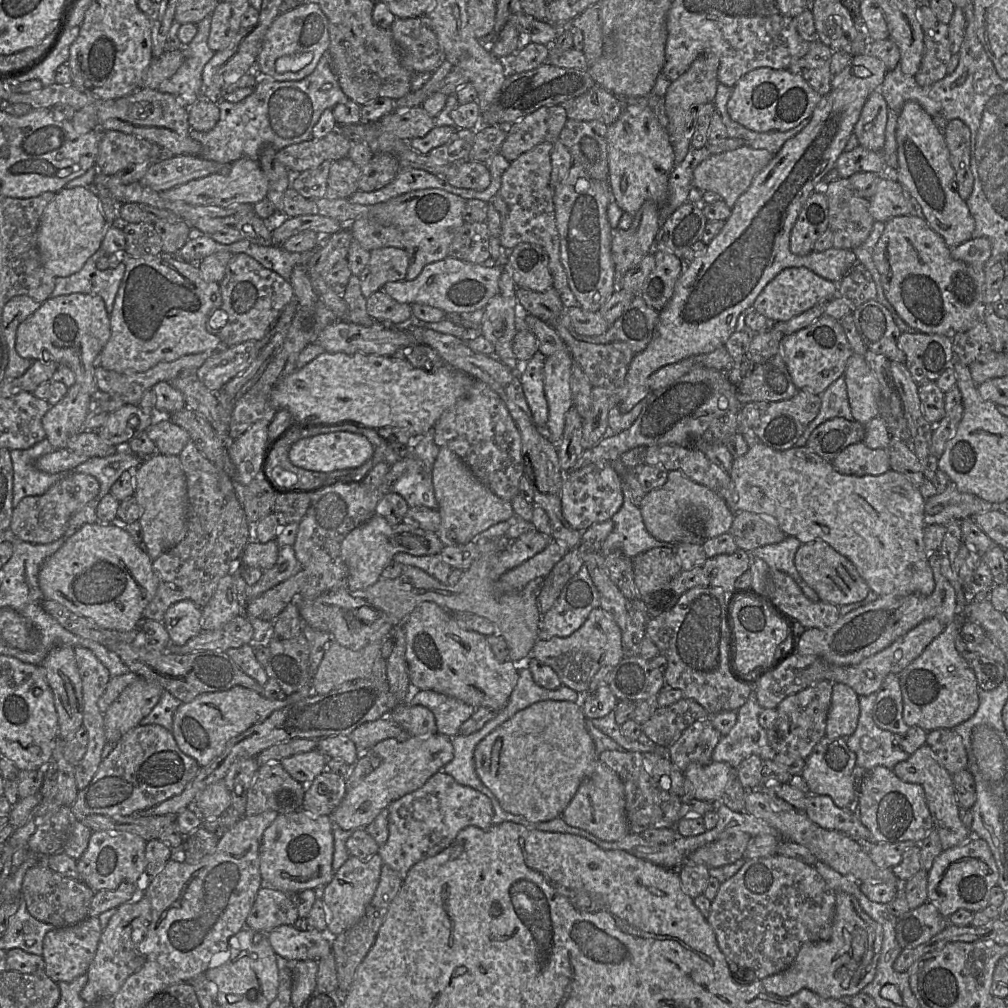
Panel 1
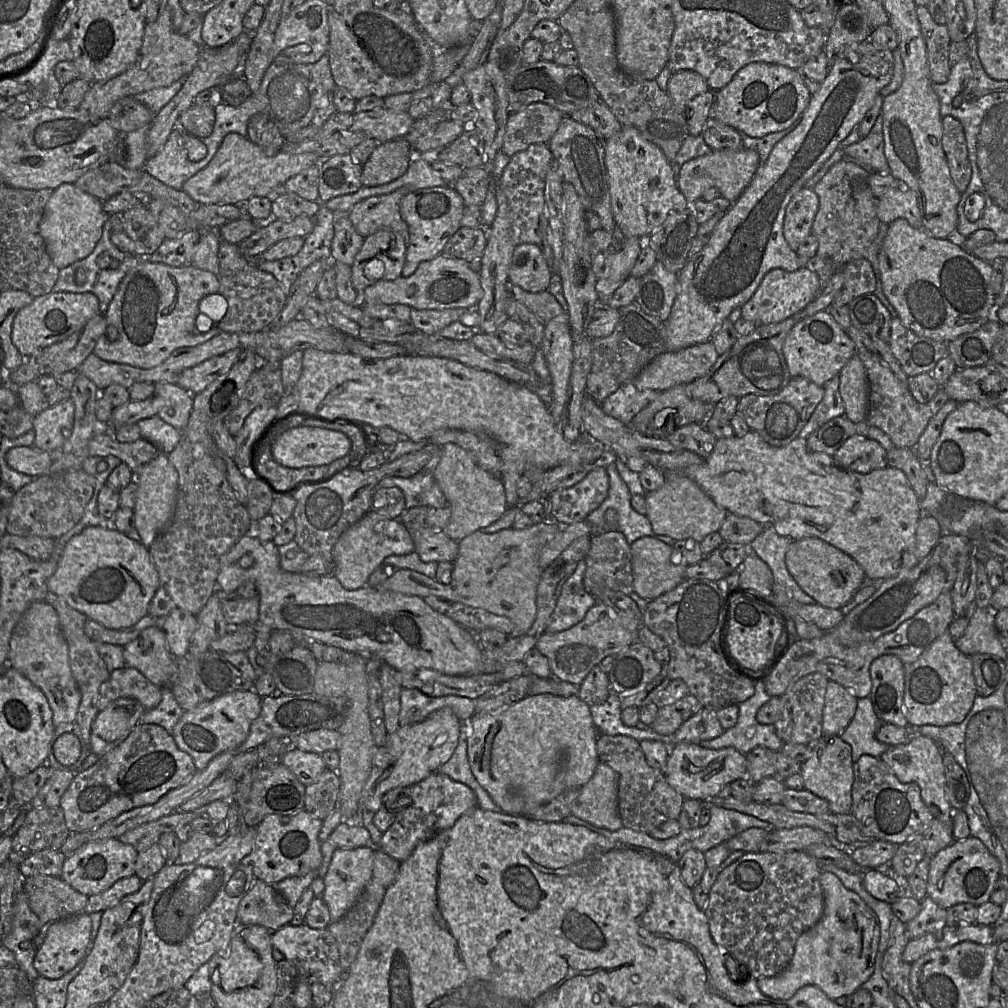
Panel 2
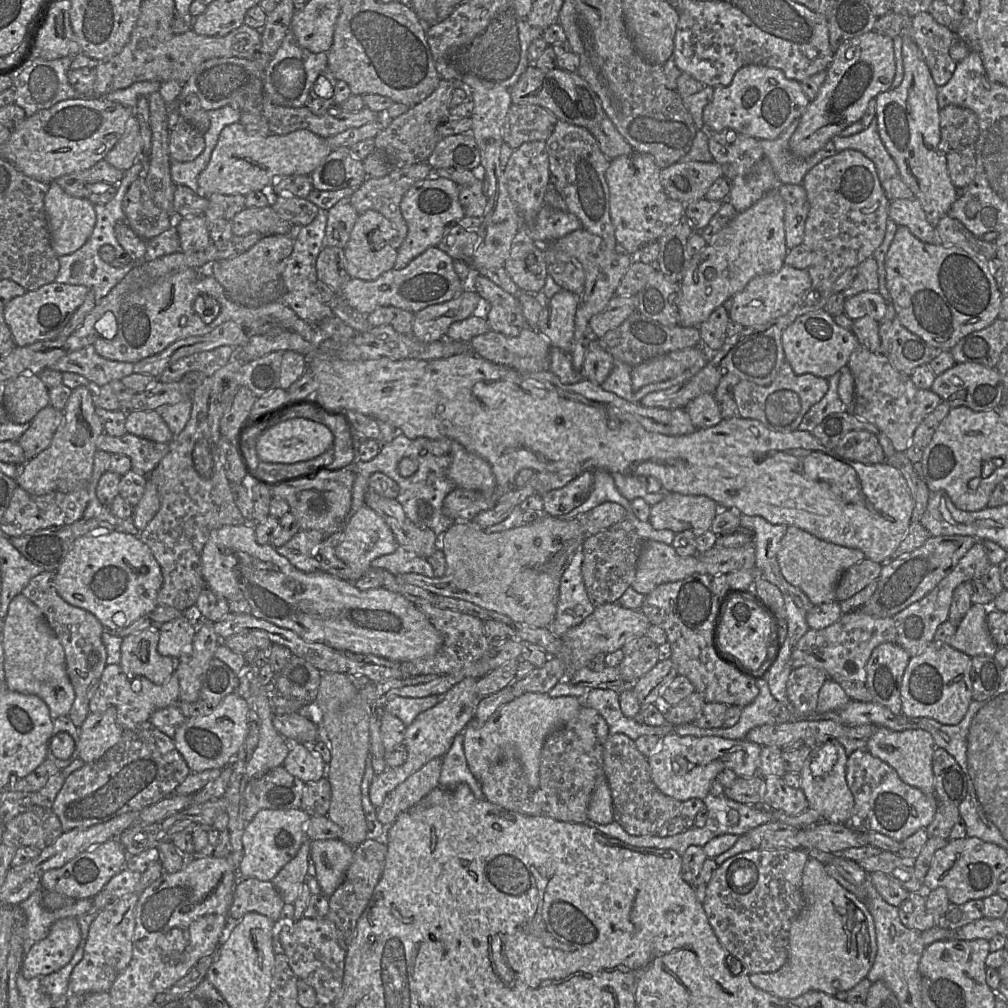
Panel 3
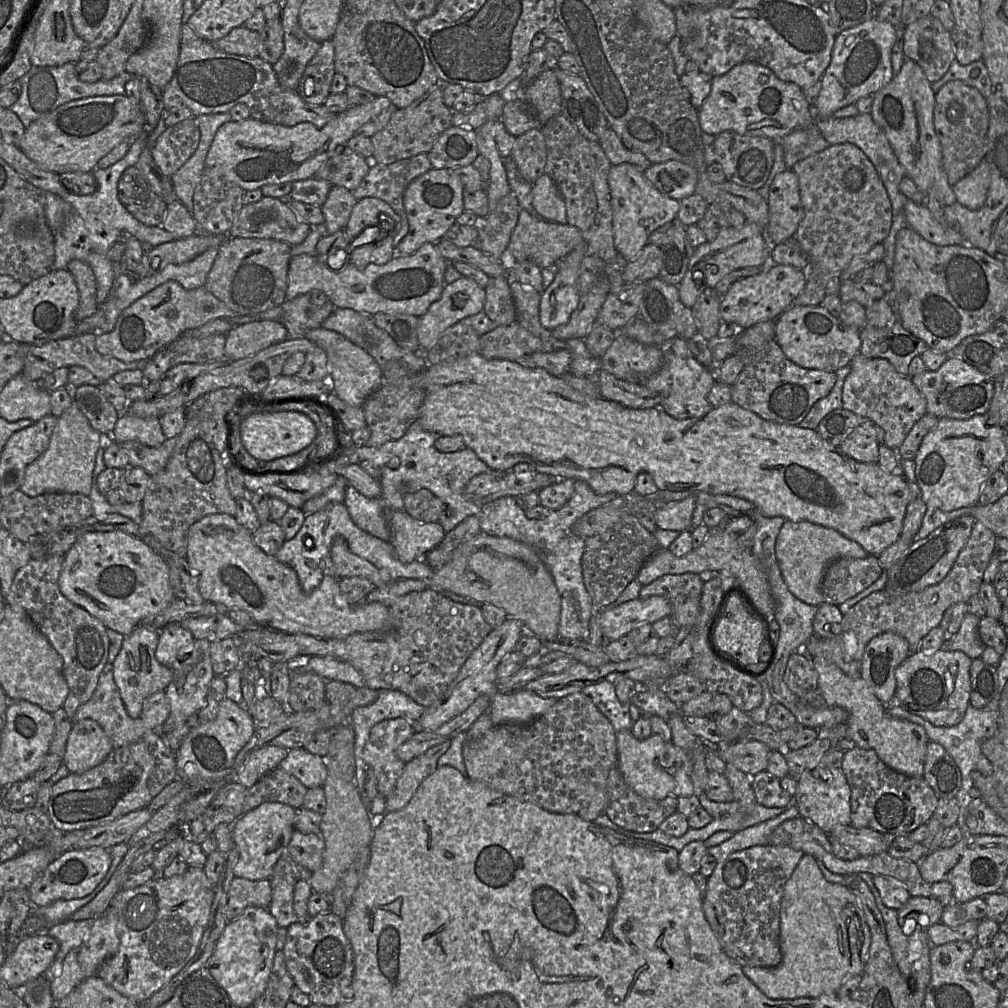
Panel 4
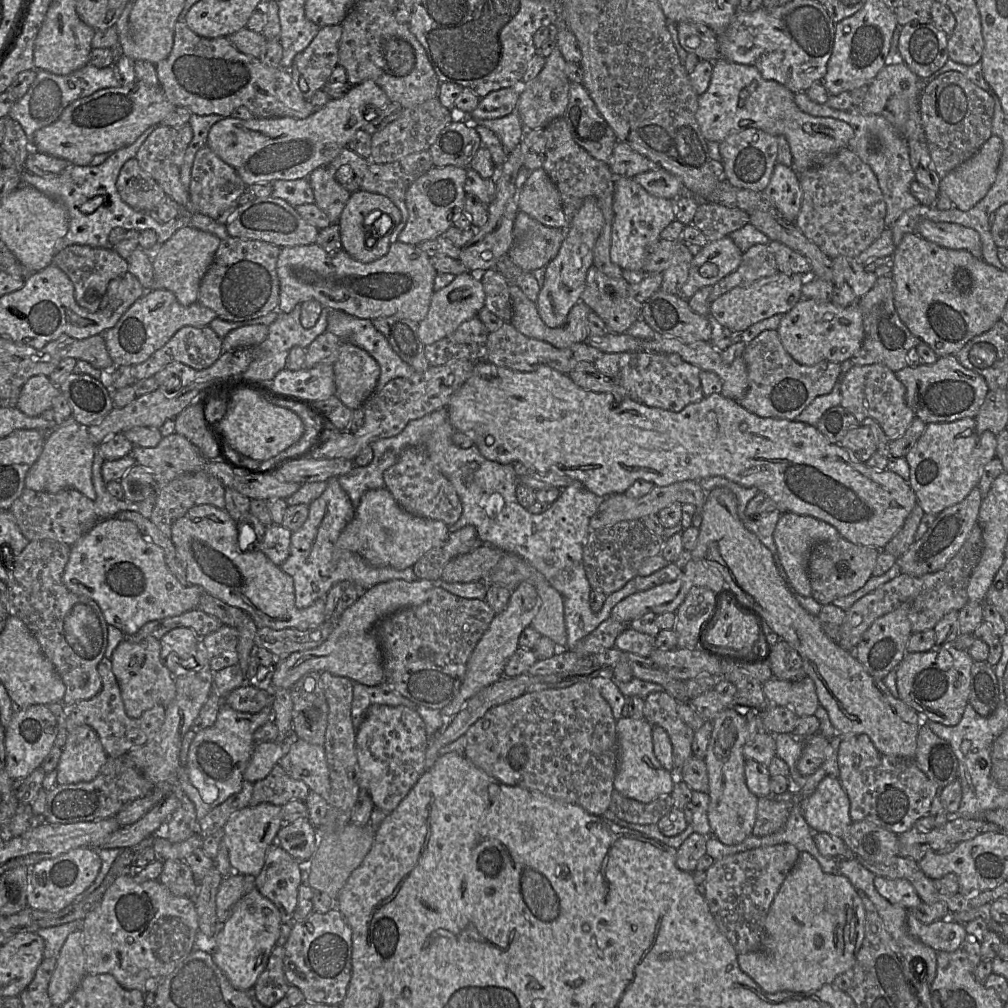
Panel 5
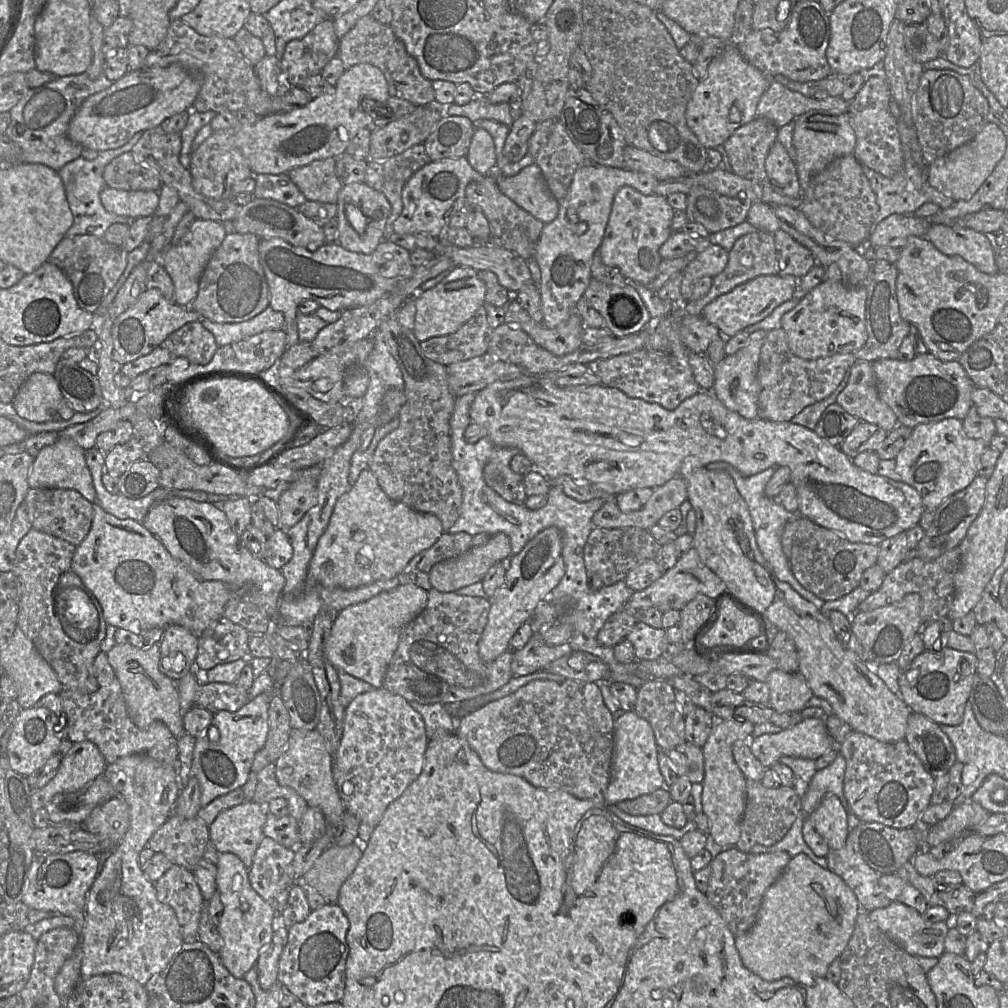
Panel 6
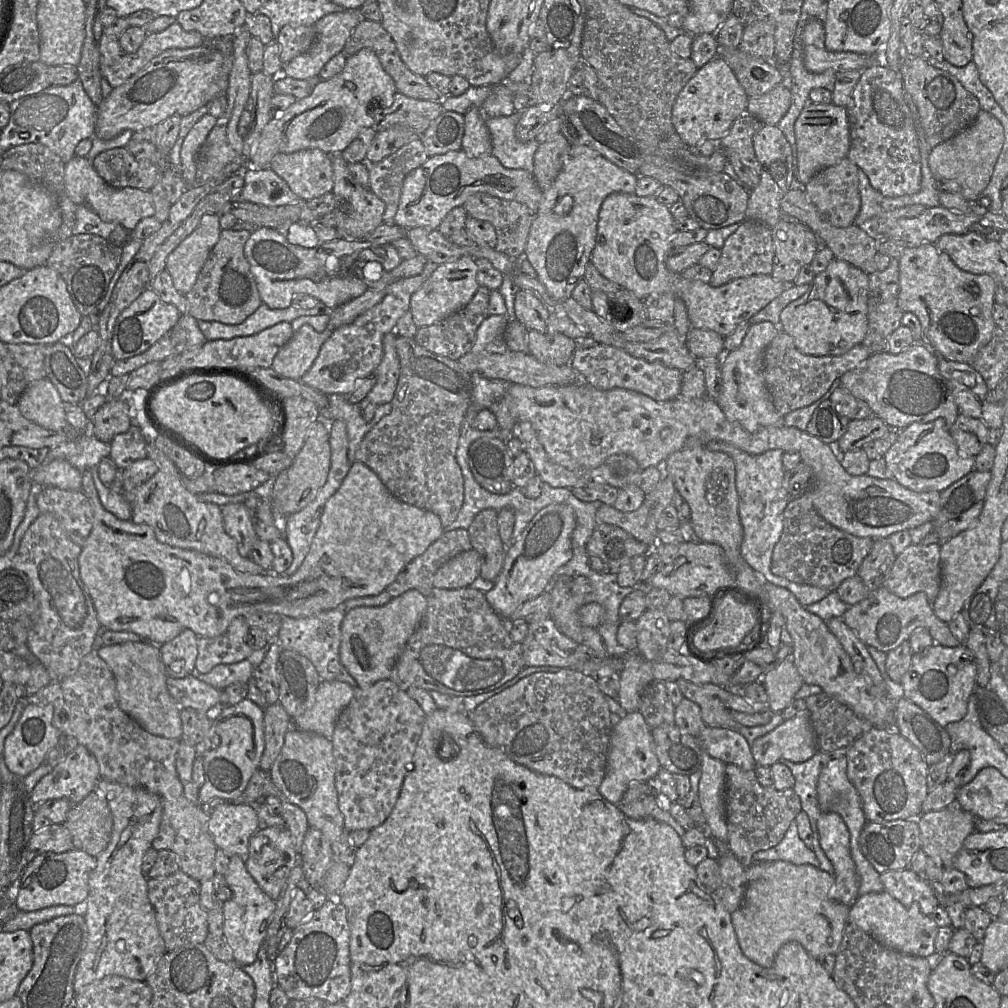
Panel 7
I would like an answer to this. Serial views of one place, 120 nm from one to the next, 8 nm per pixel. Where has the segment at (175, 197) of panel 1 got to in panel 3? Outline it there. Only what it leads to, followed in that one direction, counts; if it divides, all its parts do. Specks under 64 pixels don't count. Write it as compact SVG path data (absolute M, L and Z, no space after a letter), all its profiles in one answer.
M233 123L224 127L218 142L211 154L207 167L198 176L197 195L207 198L211 194L247 196L251 192L267 190L271 192L272 186L279 178L292 175L310 176L318 165L326 158L332 149L326 138L322 138L309 130L300 129L287 135L260 135L248 132L240 123Z

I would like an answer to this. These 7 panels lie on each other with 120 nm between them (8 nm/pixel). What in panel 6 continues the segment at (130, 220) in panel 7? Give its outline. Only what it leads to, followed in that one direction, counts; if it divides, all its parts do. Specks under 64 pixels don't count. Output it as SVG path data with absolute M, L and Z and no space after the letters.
M106 187L100 194L105 209L132 219L152 217L159 205L157 191L128 191Z

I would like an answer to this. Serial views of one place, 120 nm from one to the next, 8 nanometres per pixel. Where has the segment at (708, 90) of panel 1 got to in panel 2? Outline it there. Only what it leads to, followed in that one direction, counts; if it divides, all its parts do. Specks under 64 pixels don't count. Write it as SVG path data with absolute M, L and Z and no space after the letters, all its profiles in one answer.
M692 70L674 72L668 82L667 93L678 112L685 114L687 104L696 96L709 90L706 80Z

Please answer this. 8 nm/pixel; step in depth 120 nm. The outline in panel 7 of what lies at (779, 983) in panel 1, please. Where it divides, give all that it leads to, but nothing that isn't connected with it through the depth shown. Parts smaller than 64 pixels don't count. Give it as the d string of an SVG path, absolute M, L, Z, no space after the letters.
M786 861L755 862L746 867L749 881L742 905L731 913L732 924L743 954L756 965L771 967L780 948L789 942L799 943L813 958L837 952L844 928L849 922L850 906L831 899L834 876L810 864L795 865Z

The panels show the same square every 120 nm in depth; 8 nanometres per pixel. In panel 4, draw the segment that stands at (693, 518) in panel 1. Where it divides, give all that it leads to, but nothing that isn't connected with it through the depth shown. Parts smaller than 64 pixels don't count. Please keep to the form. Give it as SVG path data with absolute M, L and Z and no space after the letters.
M689 496L657 509L654 512L657 527L662 530L674 530L680 533L691 531L695 506L695 496Z

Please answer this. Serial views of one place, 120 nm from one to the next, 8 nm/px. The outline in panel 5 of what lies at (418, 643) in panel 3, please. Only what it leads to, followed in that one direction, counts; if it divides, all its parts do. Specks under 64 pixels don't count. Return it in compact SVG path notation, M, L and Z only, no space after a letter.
M208 504L192 507L183 517L173 523L170 539L175 545L179 561L185 568L188 583L200 586L205 593L245 611L258 628L305 630L325 622L325 598L316 600L307 608L297 608L293 578L275 565L262 551L240 549L237 522L225 509Z

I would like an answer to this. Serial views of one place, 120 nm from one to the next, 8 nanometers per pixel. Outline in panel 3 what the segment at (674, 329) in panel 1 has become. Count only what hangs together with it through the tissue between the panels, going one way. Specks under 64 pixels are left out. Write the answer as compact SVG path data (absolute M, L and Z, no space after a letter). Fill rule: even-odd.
M870 31L843 43L833 55L832 62L827 69L827 78L817 97L810 102L806 111L799 118L799 125L789 140L789 150L792 156L796 159L813 156L842 130L861 120L869 101L876 98L878 94L891 89L895 73L894 41L891 37ZM778 188L750 208L739 212L700 252L696 253L680 283L677 306L679 326L698 327L723 303L742 291L755 277L778 272L789 251L784 229L785 202Z

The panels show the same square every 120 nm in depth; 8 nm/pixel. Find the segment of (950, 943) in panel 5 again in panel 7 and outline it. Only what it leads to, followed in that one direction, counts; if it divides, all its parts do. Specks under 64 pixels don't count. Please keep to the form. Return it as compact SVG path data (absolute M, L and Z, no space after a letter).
M886 891L859 896L850 907L849 923L894 951L919 957L928 957L935 952L934 942L939 929L935 921L923 914L917 904L905 907Z

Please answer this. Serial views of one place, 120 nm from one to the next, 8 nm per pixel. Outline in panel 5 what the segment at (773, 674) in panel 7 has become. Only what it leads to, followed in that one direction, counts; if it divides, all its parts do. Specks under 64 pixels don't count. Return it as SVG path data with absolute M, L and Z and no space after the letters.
M772 677L762 686L769 705L790 708L798 717L815 715L820 706L815 684L809 677L796 682Z

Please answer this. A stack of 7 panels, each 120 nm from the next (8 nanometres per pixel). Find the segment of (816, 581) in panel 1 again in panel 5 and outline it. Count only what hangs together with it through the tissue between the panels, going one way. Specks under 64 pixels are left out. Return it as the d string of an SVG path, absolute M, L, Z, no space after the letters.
M792 512L782 514L774 530L774 541L789 582L798 594L805 597L812 596L808 575L808 561L812 547L817 543L835 540L839 537L841 535L838 530L822 520Z

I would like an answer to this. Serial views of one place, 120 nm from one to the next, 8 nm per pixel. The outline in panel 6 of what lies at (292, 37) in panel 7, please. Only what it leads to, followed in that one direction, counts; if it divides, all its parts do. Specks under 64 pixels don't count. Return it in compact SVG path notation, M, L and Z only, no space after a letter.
M325 19L320 22L303 38L289 41L280 60L283 73L280 74L280 85L283 83L301 87L308 77L320 74L328 62L337 56L339 41L335 34L332 19Z

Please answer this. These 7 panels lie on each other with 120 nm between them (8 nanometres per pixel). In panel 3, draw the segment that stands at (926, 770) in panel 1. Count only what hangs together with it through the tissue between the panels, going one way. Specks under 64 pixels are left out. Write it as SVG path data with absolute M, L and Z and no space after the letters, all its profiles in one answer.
M878 727L875 733L867 739L866 745L866 749L892 767L902 781L928 795L935 794L932 758L936 748L933 737L925 730L894 731L886 727Z

